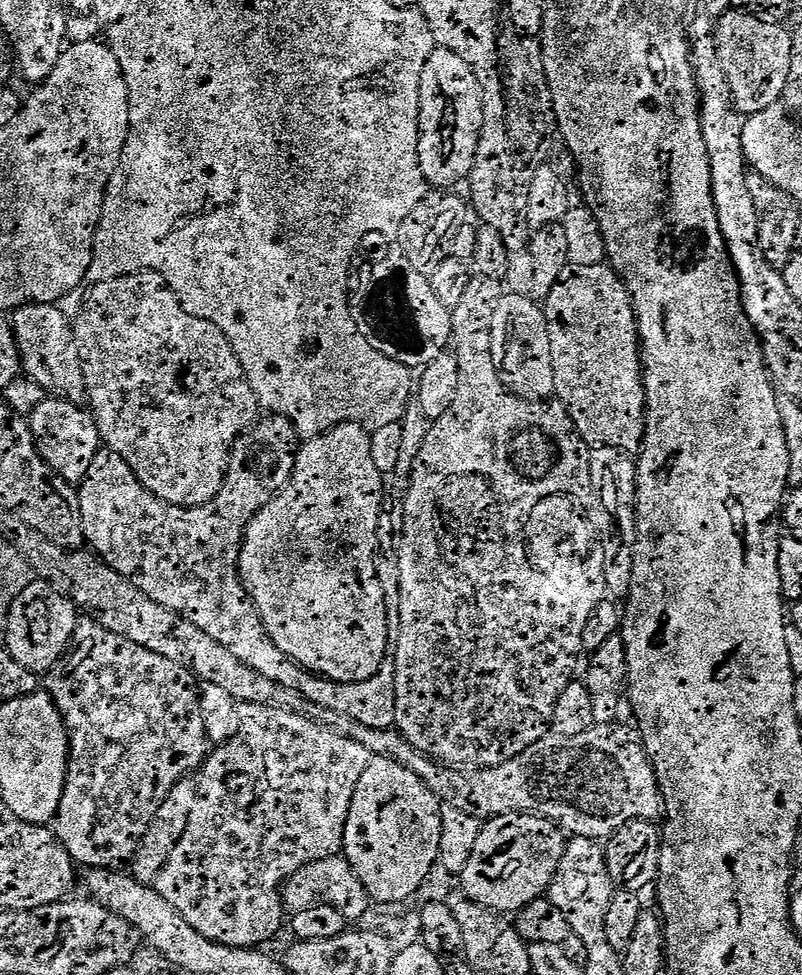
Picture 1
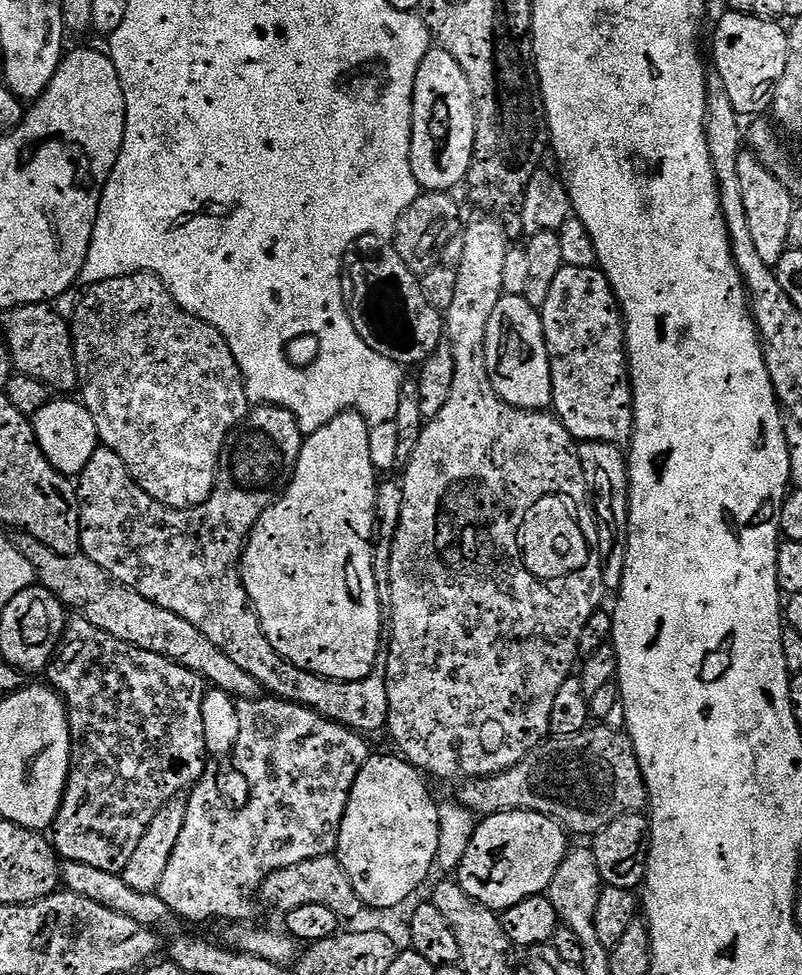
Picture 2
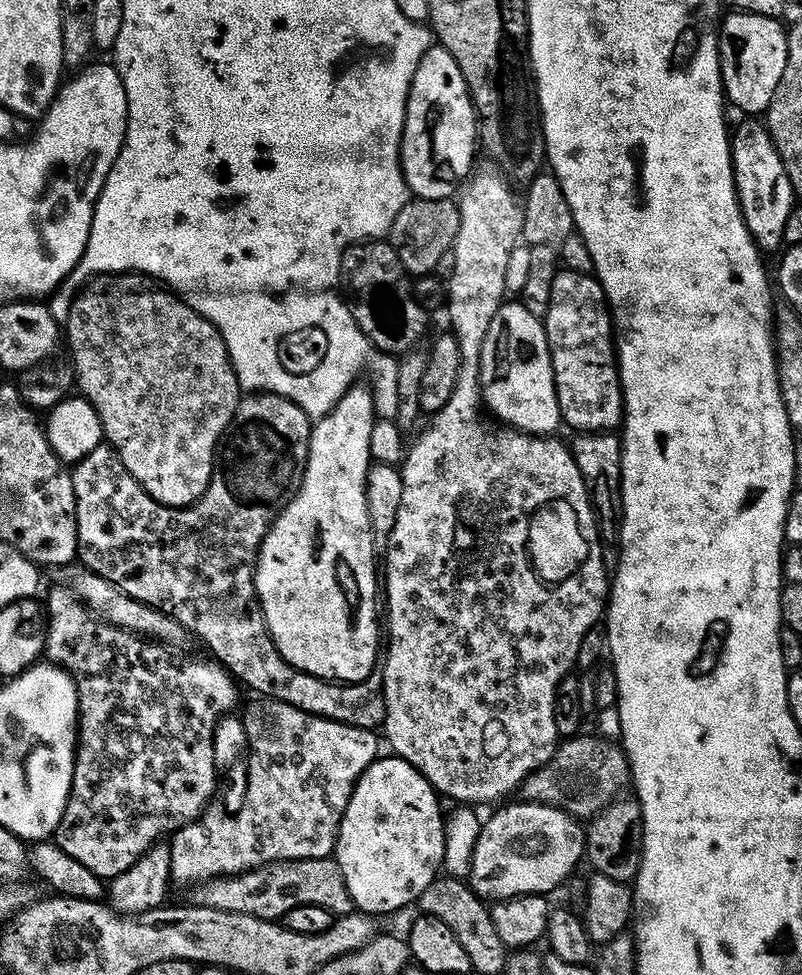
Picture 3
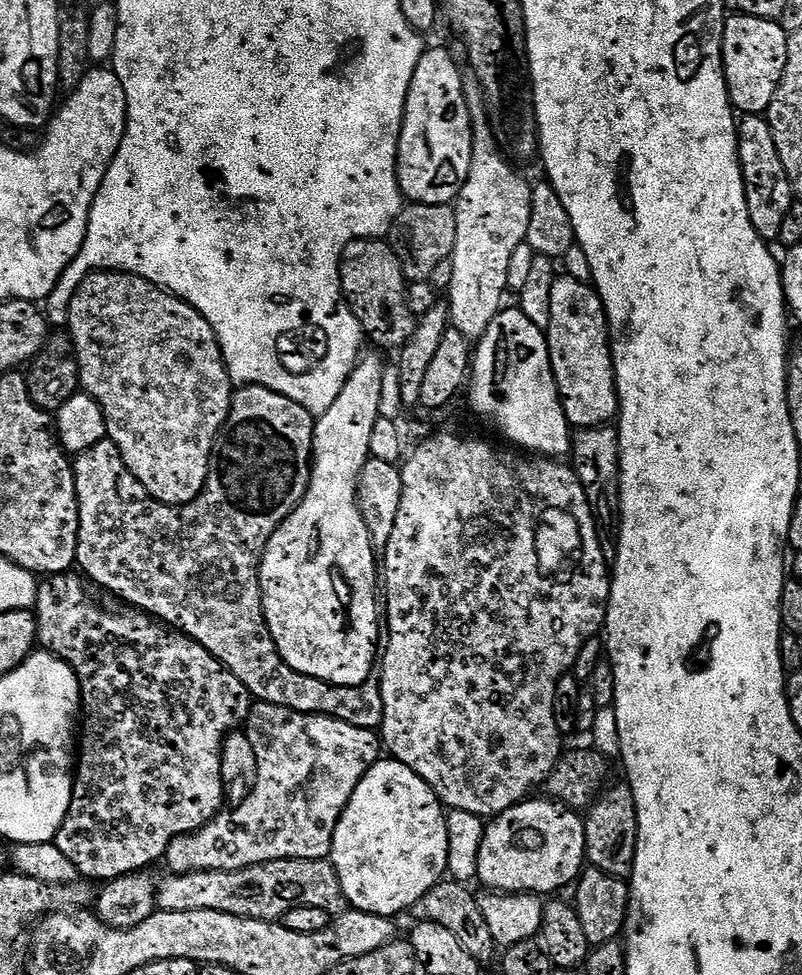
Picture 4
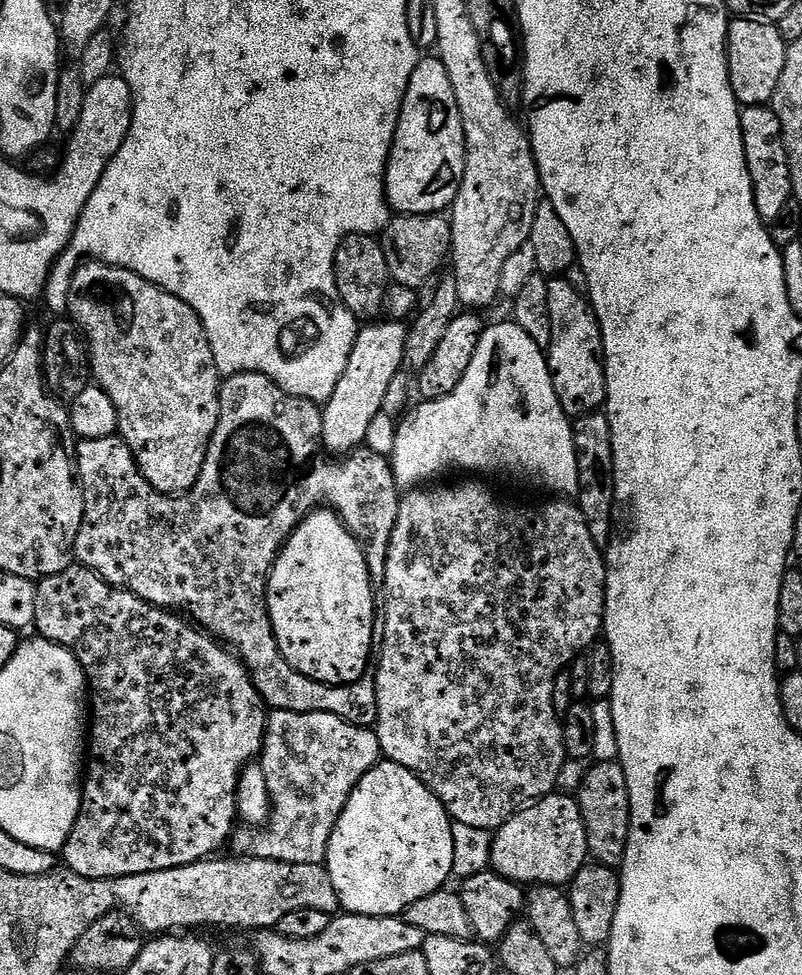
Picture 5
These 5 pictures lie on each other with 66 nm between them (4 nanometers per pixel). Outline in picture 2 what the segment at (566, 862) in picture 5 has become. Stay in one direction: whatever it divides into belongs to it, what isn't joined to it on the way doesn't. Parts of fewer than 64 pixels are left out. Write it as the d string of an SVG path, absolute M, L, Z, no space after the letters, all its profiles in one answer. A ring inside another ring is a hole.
M495 812L493 816L484 816L477 823L476 833L470 842L470 846L466 850L466 854L462 858L458 869L458 882L462 886L462 890L466 890L466 894L470 894L470 898L474 898L478 902L482 902L482 906L491 908L497 914L503 914L510 906L518 906L518 902L522 902L526 898L534 898L535 896L543 896L547 893L551 886L554 876L558 872L558 868L562 866L563 860L566 858L570 849L569 833L563 824L556 820L551 820L546 814L538 814L537 812Z

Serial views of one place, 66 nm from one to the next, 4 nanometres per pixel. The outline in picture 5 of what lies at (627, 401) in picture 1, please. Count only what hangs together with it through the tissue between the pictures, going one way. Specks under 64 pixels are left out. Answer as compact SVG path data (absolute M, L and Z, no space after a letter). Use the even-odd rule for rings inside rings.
M567 278L549 279L548 297L552 341L546 349L546 355L558 402L562 402L564 412L570 418L601 411L605 407L608 395L604 373L604 347L598 317L594 314L587 295L570 286Z

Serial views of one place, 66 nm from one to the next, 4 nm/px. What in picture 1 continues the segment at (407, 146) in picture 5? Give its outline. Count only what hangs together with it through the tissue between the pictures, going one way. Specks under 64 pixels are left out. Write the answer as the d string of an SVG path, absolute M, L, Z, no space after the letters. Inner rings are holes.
M435 48L426 62L426 70L422 70L422 86L420 87L420 141L418 142L418 158L422 166L422 174L429 185L436 190L448 190L461 180L467 181L472 172L472 163L476 157L476 147L480 141L482 118L482 98L478 78L474 78L474 70L445 48Z

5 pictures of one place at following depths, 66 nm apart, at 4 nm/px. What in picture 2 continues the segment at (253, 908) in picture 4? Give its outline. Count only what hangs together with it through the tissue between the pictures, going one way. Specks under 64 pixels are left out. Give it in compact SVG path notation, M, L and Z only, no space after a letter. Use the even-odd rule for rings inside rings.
M335 855L310 858L306 862L298 862L298 866L278 870L265 878L264 883L260 885L258 896L270 907L277 908L280 914L298 910L298 906L326 906L334 910L334 914L340 917L341 921L348 922L362 911L358 894Z

